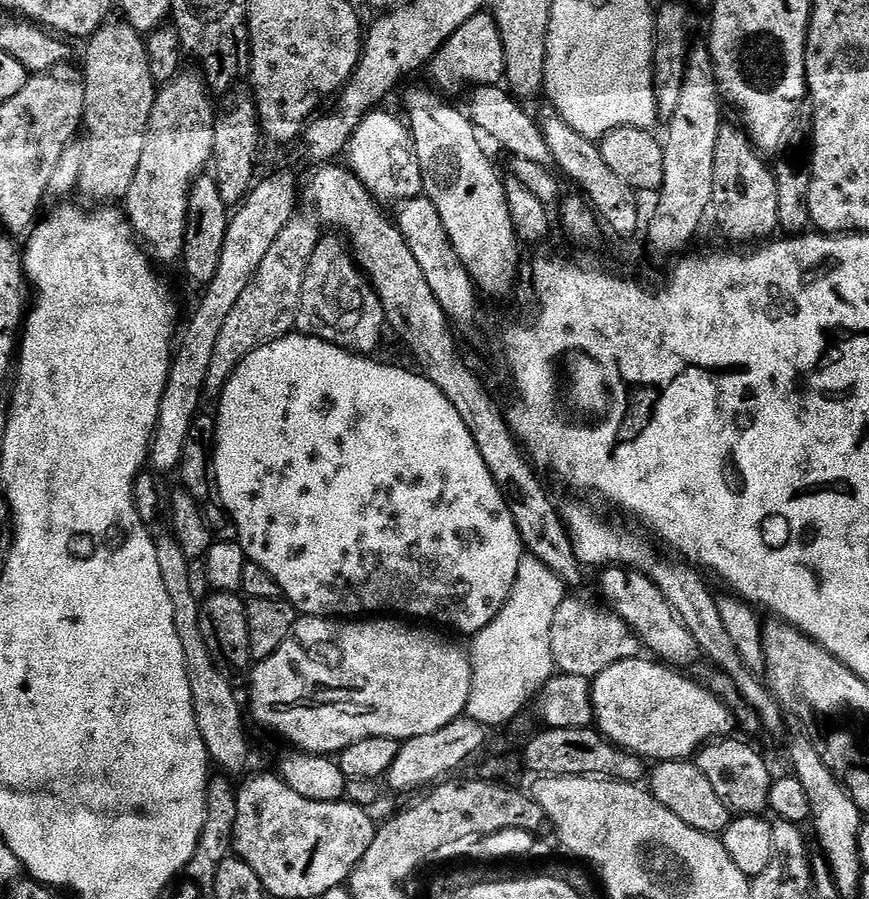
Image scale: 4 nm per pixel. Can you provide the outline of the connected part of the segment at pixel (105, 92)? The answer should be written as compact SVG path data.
M112 18L108 23L96 31L93 36L87 37L84 48L84 68L82 67L82 79L84 82L84 122L83 131L89 132L88 141L82 144L84 157L82 158L81 178L78 187L79 194L85 196L91 203L96 206L108 206L113 202L123 201L124 195L130 190L130 185L134 182L134 173L138 170L138 162L142 158L142 149L146 147L146 134L148 133L148 123L150 114L154 110L156 93L158 91L158 82L150 74L150 58L146 54L146 40L141 33L134 31L123 19Z

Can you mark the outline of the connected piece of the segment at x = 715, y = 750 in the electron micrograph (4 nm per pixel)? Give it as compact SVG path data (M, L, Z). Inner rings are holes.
M721 738L704 745L696 753L694 762L698 770L706 774L706 782L710 782L714 794L726 802L729 813L736 816L764 816L770 808L774 775L768 769L767 762L750 745L732 739Z

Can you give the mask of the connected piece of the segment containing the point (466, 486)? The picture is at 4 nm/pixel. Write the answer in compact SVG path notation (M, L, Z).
M299 334L283 336L246 354L220 389L220 409L214 412L214 463L220 502L236 528L236 540L245 556L251 563L262 566L262 570L278 582L283 599L289 600L297 613L329 618L372 618L377 614L391 614L412 622L433 620L471 638L494 622L498 610L502 610L510 596L514 578L518 576L518 562L526 555L524 543L514 526L510 508L502 498L502 490L498 490L498 482L494 482L494 474L490 474L486 462L482 462L482 454L478 454L478 446L474 446L474 438L470 430L466 430L466 422L462 422L450 398L419 371L407 372L404 368L379 364L372 359L376 358L347 352L330 342Z

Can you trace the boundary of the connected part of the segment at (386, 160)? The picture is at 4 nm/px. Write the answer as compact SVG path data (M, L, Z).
M384 110L370 111L358 122L346 149L346 164L377 201L396 206L423 193L422 170L418 166L418 150L414 150L412 129L399 115L380 111Z

